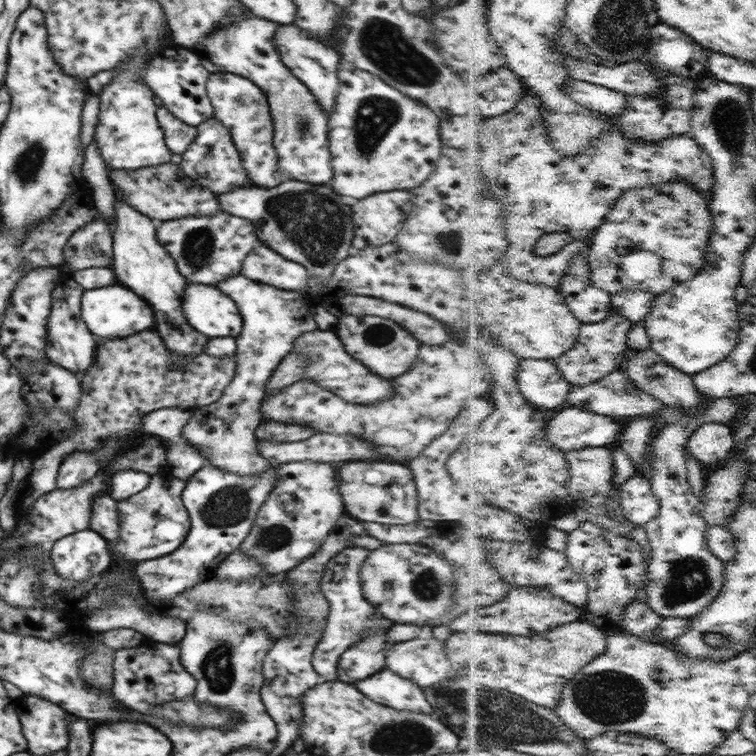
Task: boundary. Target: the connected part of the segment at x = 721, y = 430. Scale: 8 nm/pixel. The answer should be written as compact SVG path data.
M704 423L690 439L688 448L701 464L716 465L737 448L735 430L728 423Z

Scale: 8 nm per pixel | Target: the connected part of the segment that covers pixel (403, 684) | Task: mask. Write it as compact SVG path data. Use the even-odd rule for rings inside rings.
M382 670L366 680L359 680L354 684L366 698L390 706L396 710L410 710L410 712L422 712L432 714L432 708L424 696L424 692L410 680L400 678L398 674L390 670Z

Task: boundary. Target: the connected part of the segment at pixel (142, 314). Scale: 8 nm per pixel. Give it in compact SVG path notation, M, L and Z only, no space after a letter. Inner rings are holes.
M120 283L86 290L82 294L81 315L90 332L93 332L97 338L121 339L146 329L154 329L150 328L154 324L152 308L140 296Z

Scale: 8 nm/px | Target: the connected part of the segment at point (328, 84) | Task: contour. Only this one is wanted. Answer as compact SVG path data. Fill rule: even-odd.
M294 24L280 26L273 40L275 40L275 49L283 64L288 66L294 76L297 76L311 90L322 105L324 112L329 116L338 92L337 70L342 59L339 51L335 47L330 48L316 40L306 30L300 30L300 27Z

